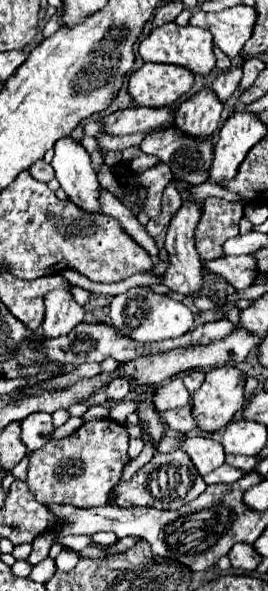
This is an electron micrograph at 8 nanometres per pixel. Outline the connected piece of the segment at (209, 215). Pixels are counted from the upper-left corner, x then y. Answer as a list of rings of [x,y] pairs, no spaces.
[[[205,198],[203,216],[195,230],[195,244],[201,260],[215,260],[223,256],[225,240],[235,238],[239,234],[241,216],[241,202]]]

